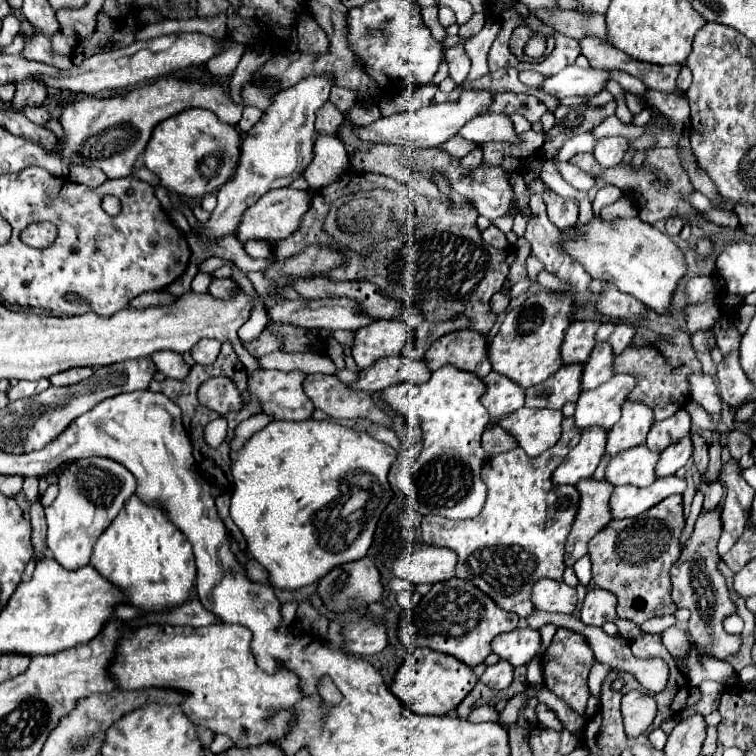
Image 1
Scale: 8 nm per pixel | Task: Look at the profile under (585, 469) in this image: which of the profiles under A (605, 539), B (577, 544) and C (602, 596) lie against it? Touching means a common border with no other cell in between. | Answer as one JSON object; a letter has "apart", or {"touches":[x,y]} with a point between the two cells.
{"A":"apart","B":{"touches":[583,478]},"C":"apart"}

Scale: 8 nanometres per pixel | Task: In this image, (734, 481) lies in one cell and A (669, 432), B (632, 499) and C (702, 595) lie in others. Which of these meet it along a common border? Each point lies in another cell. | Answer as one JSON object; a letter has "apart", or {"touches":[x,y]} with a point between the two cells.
{"A":"apart","B":"apart","C":{"touches":[720,534]}}

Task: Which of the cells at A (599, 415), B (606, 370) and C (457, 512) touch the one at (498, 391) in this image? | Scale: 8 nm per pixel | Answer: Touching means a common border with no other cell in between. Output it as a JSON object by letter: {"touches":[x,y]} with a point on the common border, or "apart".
{"A":"apart","B":"apart","C":{"touches":[485,404]}}

